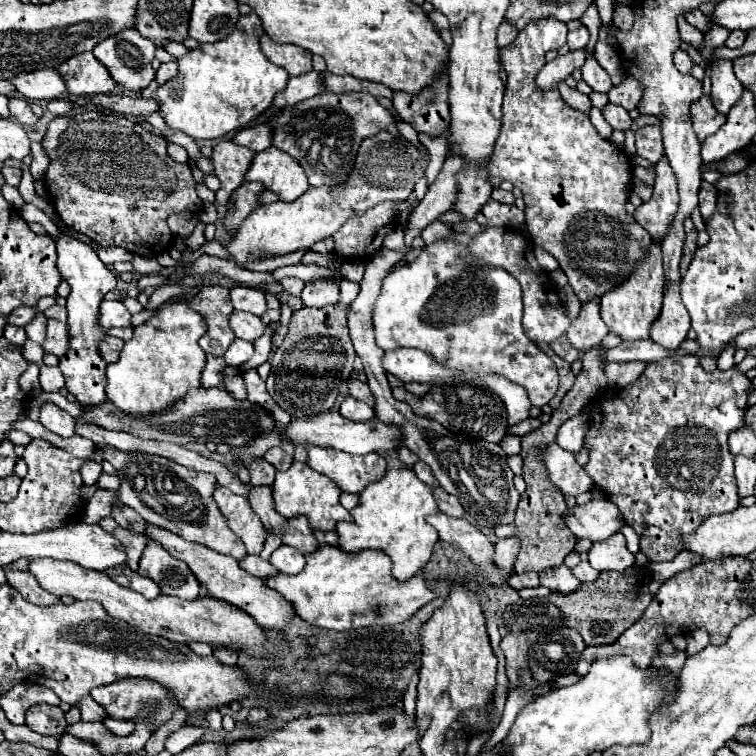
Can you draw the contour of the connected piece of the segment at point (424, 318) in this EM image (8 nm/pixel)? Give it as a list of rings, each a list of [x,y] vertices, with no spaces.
[[[442,238],[442,240],[436,240],[432,244],[426,244],[422,248],[422,252],[412,260],[408,262],[406,266],[402,268],[396,268],[392,270],[386,278],[384,278],[384,284],[382,284],[382,292],[376,300],[376,308],[374,308],[374,332],[376,332],[376,344],[382,348],[382,350],[394,350],[394,348],[418,348],[426,354],[430,354],[436,362],[442,362],[442,364],[448,364],[448,366],[454,366],[454,370],[472,370],[472,372],[478,372],[478,374],[498,374],[498,376],[504,376],[508,378],[510,382],[514,384],[520,384],[526,392],[528,392],[528,398],[530,398],[530,404],[532,406],[544,406],[550,402],[550,398],[556,394],[556,388],[558,388],[558,370],[556,370],[556,364],[552,362],[552,358],[542,352],[526,334],[524,334],[524,328],[522,328],[522,288],[518,284],[518,280],[514,280],[512,274],[508,274],[504,268],[496,268],[496,266],[488,266],[486,262],[482,260],[476,260],[474,256],[468,254],[468,248],[462,246],[460,242],[456,242],[454,238]]]

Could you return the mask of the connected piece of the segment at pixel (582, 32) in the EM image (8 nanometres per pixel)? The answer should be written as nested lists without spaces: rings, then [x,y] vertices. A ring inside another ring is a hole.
[[[582,26],[578,30],[572,30],[568,32],[568,48],[570,50],[580,50],[588,44],[588,30]]]

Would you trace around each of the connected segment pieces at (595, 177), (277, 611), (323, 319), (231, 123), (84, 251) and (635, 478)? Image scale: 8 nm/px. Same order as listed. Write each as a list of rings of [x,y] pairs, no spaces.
[[[552,16],[542,18],[530,22],[526,30],[520,30],[518,38],[510,46],[500,50],[500,62],[508,74],[508,80],[502,102],[502,132],[488,160],[488,172],[494,188],[502,180],[508,180],[522,190],[522,198],[526,202],[526,226],[534,242],[558,260],[580,302],[588,302],[590,298],[602,296],[624,282],[630,270],[634,270],[636,262],[646,254],[644,250],[650,248],[652,238],[624,210],[632,188],[632,164],[628,154],[610,140],[600,138],[596,128],[590,124],[588,114],[570,108],[562,100],[558,88],[540,90],[536,84],[536,74],[546,64],[544,54],[548,50],[558,50],[560,44],[566,44],[566,32],[568,28],[564,22],[558,22]]]
[[[146,524],[146,536],[158,540],[174,558],[186,562],[190,566],[190,570],[194,572],[194,576],[198,578],[198,582],[206,588],[206,592],[212,598],[230,602],[232,606],[238,606],[240,610],[244,610],[246,614],[250,614],[260,626],[266,628],[276,628],[284,626],[290,618],[294,618],[294,608],[290,606],[290,602],[286,602],[278,592],[274,592],[272,588],[264,586],[264,582],[252,574],[248,574],[246,570],[242,570],[238,566],[238,560],[226,556],[226,554],[218,554],[216,550],[210,550],[202,544],[194,544],[194,542],[186,542],[180,540],[178,536],[170,534],[168,530],[162,530],[158,526],[150,526]]]
[[[336,302],[324,308],[302,308],[292,314],[288,336],[274,354],[272,370],[266,380],[268,394],[292,418],[306,418],[330,410],[332,406],[318,406],[318,398],[334,400],[340,382],[350,378],[356,352],[348,334],[348,312],[348,304]]]
[[[250,12],[238,18],[234,30],[224,40],[214,42],[214,44],[198,44],[194,50],[178,58],[176,64],[182,66],[178,74],[156,90],[156,98],[160,102],[160,114],[166,120],[166,124],[172,130],[182,130],[194,140],[212,140],[212,138],[220,138],[220,136],[226,136],[228,132],[248,126],[254,118],[258,118],[264,110],[268,110],[272,106],[276,92],[286,88],[290,76],[286,74],[286,70],[274,66],[262,54],[260,44],[258,44],[262,34],[264,30],[262,30],[260,18],[254,12]]]
[[[60,232],[56,238],[56,254],[56,268],[72,288],[66,304],[70,346],[68,352],[60,358],[58,366],[66,378],[68,392],[74,394],[82,406],[98,406],[106,400],[106,362],[102,362],[102,356],[98,354],[98,342],[106,336],[106,332],[98,326],[98,306],[104,296],[116,288],[116,276],[106,268],[90,244],[80,242],[68,232]]]
[[[682,356],[648,362],[634,384],[614,392],[608,388],[584,406],[584,410],[590,412],[590,430],[584,442],[590,460],[584,470],[606,498],[620,508],[624,522],[632,526],[640,538],[640,552],[646,554],[650,562],[672,560],[682,552],[680,538],[684,534],[692,534],[708,516],[732,512],[740,506],[734,458],[726,440],[730,432],[744,426],[748,392],[752,392],[752,382],[744,372],[736,368],[706,372],[696,356]]]

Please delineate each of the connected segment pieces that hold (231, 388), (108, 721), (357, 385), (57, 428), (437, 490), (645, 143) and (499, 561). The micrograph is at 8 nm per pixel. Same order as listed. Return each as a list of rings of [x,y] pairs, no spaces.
[[[236,374],[232,378],[227,378],[225,382],[227,391],[237,400],[247,399],[246,387],[243,378]]]
[[[106,718],[103,721],[104,725],[117,736],[128,736],[132,734],[135,728],[135,724],[128,720],[115,720],[112,718]]]
[[[348,380],[348,390],[350,390],[350,394],[352,394],[356,400],[362,400],[362,402],[366,402],[368,406],[374,408],[374,394],[370,392],[370,388],[368,388],[366,382]]]
[[[44,402],[42,406],[40,406],[40,424],[46,428],[46,430],[50,430],[50,432],[54,432],[54,434],[58,434],[58,436],[64,436],[64,438],[68,438],[68,436],[72,436],[74,434],[74,426],[76,426],[76,420],[68,414],[68,412],[64,412],[62,408],[58,408],[56,404],[52,404],[52,402]]]
[[[434,486],[432,492],[434,492],[434,498],[436,498],[436,504],[438,504],[440,512],[444,512],[448,516],[454,516],[454,518],[462,518],[464,516],[464,508],[460,506],[458,498],[454,498],[452,494],[448,494],[440,486]]]
[[[644,126],[636,130],[636,154],[650,162],[658,162],[658,156],[664,154],[660,126]]]
[[[506,538],[506,540],[498,540],[494,546],[496,554],[494,554],[494,564],[498,568],[504,570],[512,570],[514,562],[516,562],[516,554],[520,550],[518,546],[518,538]]]

